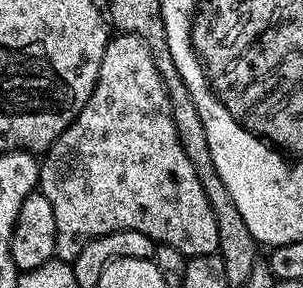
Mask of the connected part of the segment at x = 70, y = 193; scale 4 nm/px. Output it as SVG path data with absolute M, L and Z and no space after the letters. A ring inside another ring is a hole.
M114 34L107 39L100 74L88 102L41 157L38 188L52 202L52 214L56 217L54 254L59 260L72 262L88 242L120 230L140 230L140 234L148 234L158 244L180 250L187 258L212 256L218 251L220 234L216 234L212 206L208 206L204 186L200 186L200 178L196 178L184 146L180 146L156 62L152 62L148 46L138 36Z

